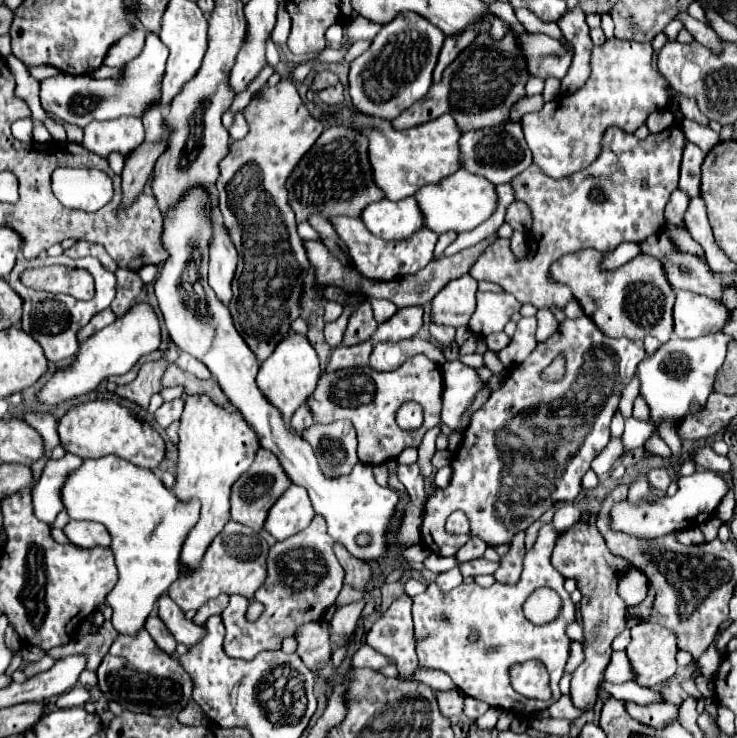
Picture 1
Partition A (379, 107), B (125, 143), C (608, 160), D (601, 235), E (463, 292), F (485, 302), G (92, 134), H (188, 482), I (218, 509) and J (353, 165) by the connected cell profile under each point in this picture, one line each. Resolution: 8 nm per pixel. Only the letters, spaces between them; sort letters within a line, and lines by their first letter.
A
B G
C D
E
F
H I
J

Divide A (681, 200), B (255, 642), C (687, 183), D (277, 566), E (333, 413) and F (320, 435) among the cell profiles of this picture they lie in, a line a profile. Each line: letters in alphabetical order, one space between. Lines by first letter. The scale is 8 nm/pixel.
A
B D
C
E
F

